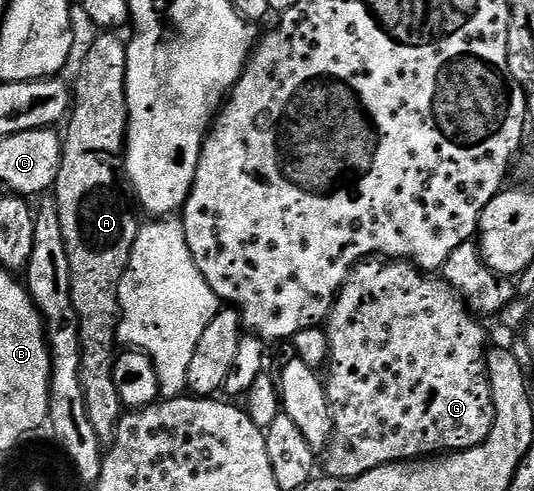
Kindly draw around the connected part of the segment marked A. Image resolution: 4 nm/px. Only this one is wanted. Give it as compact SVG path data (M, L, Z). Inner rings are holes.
M100 31L92 41L92 46L84 53L80 61L80 74L76 77L76 93L74 89L74 104L70 109L70 116L67 118L68 134L65 132L62 137L64 154L58 171L58 179L54 182L54 196L58 215L62 223L62 239L66 243L66 259L70 259L70 295L73 299L74 311L77 313L77 325L80 328L81 341L81 387L85 395L86 411L94 431L101 439L108 439L116 432L116 426L120 424L122 416L122 402L120 400L120 389L116 386L116 362L118 360L118 342L116 339L116 328L120 325L120 280L130 263L130 255L134 243L140 234L142 224L141 214L138 212L138 202L132 191L132 182L128 179L126 172L126 134L128 132L128 95L126 93L126 67L128 66L128 41L120 38L116 31Z

